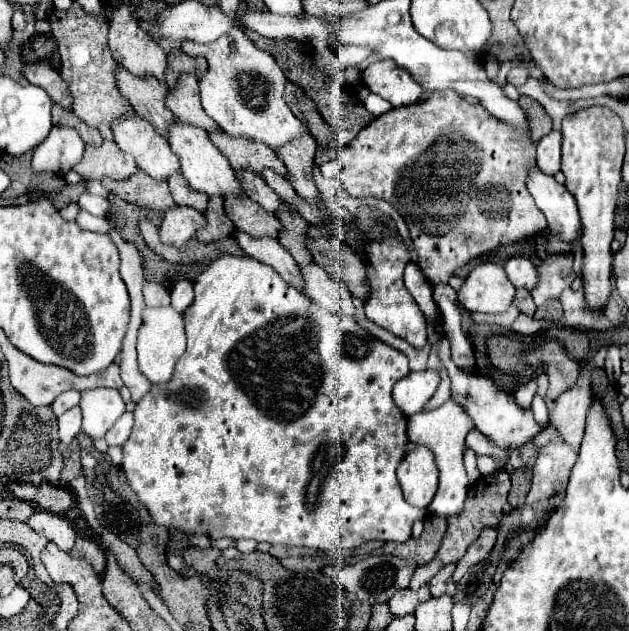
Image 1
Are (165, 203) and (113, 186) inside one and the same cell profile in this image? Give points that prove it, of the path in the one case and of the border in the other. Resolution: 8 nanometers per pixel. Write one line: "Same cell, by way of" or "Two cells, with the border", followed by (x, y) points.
Same cell, by way of (119, 187)

